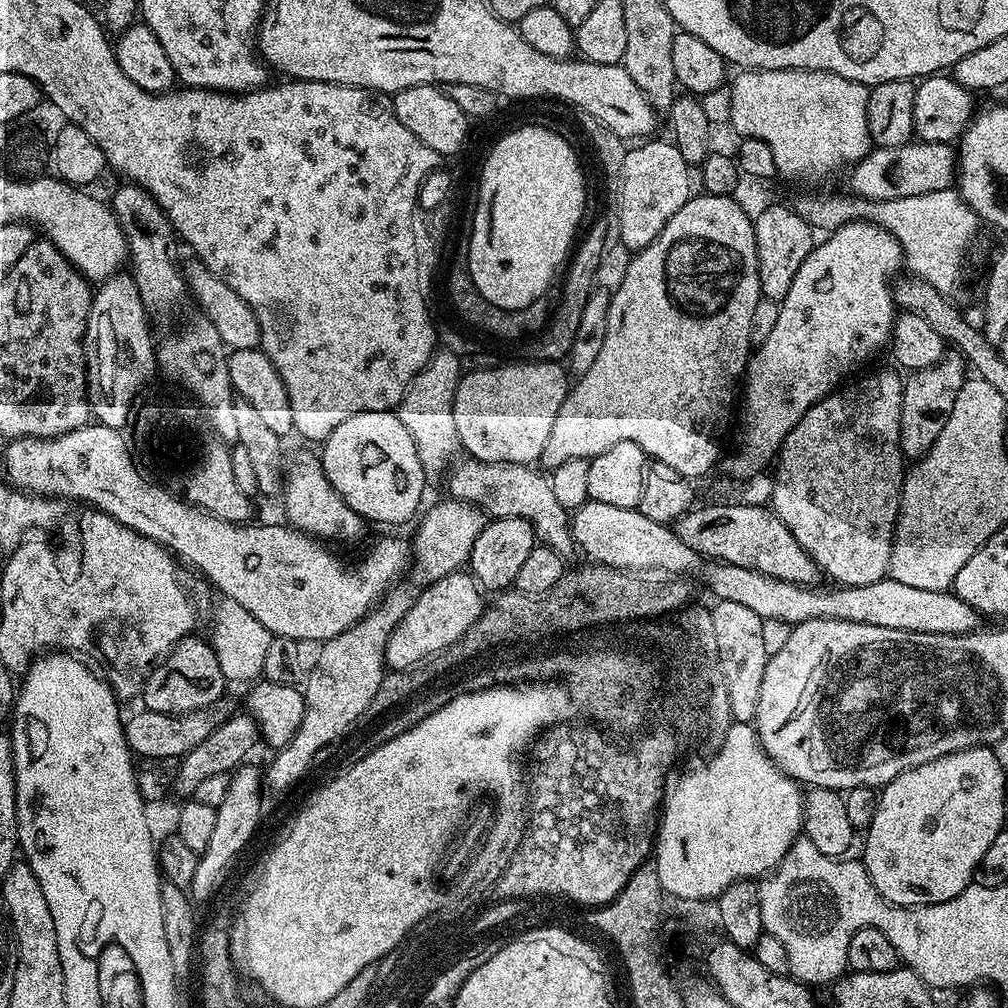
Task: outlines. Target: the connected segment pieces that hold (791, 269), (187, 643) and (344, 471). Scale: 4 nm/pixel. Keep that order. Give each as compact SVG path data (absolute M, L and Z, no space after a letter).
M768 204L754 216L754 238L758 246L758 276L761 293L777 302L786 298L798 266L806 262L814 247L814 229L804 217L796 213L795 207L784 204Z
M199 635L184 636L172 647L172 651L164 657L163 661L157 663L152 671L148 673L144 681L142 693L143 707L150 711L160 711L168 715L186 715L187 712L202 711L216 706L224 696L226 681L222 674L222 666L218 666L218 654L213 650L207 639L199 640Z
M395 411L354 414L354 418L346 418L346 422L342 422L342 426L334 430L334 434L323 440L321 448L324 449L319 449L318 452L320 464L330 486L334 486L346 506L363 516L365 521L372 523L373 520L376 524L404 524L412 515L415 517L421 511L420 499L423 498L426 487L422 462L418 462L418 449L414 447L414 438L410 438L410 430L402 426Z

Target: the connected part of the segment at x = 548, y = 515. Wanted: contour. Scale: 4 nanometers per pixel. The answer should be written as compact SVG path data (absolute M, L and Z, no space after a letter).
M460 458L447 473L447 495L453 500L473 504L475 508L483 508L492 518L526 519L532 523L537 537L542 538L547 547L565 558L571 557L574 541L569 509L555 500L551 479L543 471L540 473L536 470L527 464L487 464L481 460Z

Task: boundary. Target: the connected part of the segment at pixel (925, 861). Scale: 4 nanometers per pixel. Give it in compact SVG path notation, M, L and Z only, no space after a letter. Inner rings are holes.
M988 746L951 752L942 758L934 758L934 762L926 762L922 766L914 766L910 770L898 774L898 778L894 778L889 784L885 784L879 789L872 821L866 825L868 841L864 844L862 863L868 872L870 882L887 904L897 904L899 908L917 908L923 904L950 902L950 898L958 898L958 894L962 894L962 890L966 890L972 883L972 875L978 866L978 861L982 859L982 854L986 854L990 842L994 842L994 838L998 838L998 834L1005 831L1006 828L1006 824L1004 824L1004 768L1000 765L999 758L992 752L995 751Z

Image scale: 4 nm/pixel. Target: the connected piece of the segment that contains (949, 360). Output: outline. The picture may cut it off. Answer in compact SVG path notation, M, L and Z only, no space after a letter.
M956 350L945 351L944 357L929 368L917 368L912 377L904 380L902 394L902 414L900 415L900 450L909 461L915 462L924 456L938 442L950 410L954 410L954 398L962 390L966 379L966 361Z

